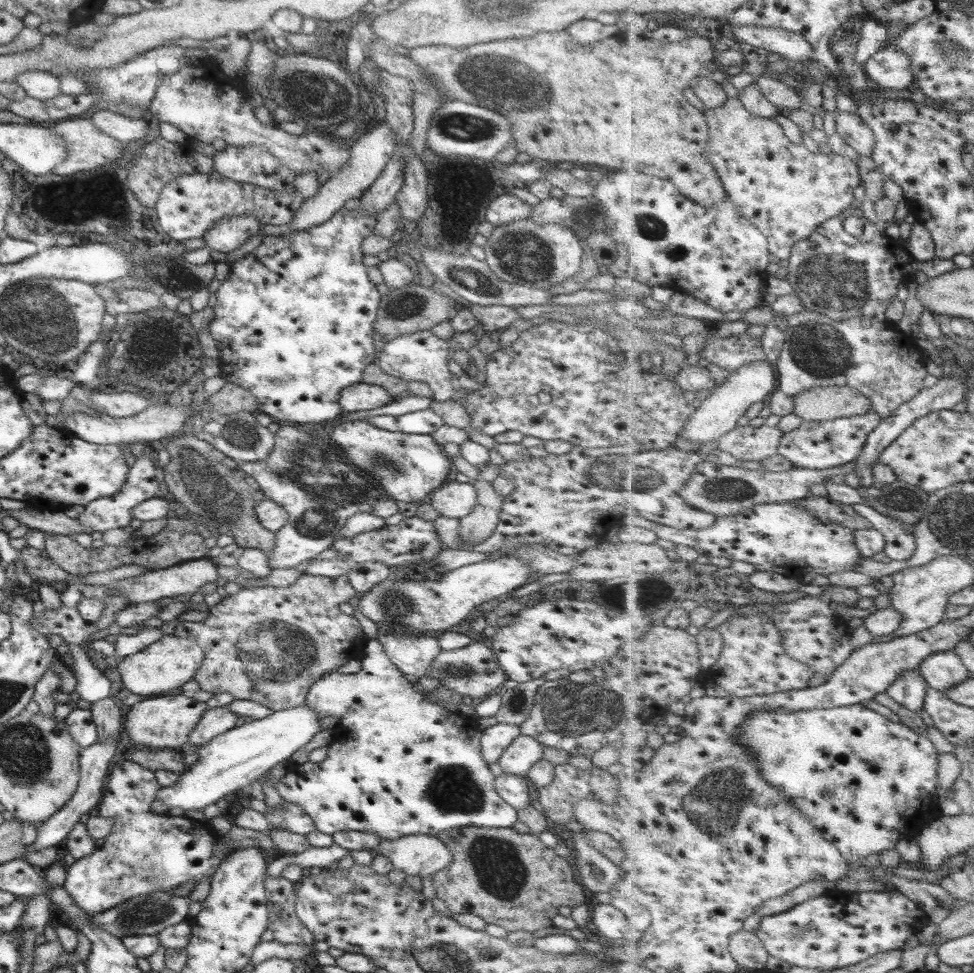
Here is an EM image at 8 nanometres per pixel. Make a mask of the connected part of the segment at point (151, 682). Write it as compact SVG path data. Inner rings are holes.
M163 635L157 642L143 648L141 652L135 652L118 660L117 675L125 692L144 697L159 697L169 694L171 690L185 685L192 680L201 668L203 653L198 644L185 638ZM153 694L153 696L151 696Z

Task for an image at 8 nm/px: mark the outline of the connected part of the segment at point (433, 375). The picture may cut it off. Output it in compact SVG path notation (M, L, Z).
M428 329L387 340L381 350L374 353L372 363L376 364L383 374L397 377L402 381L424 382L430 388L433 400L445 402L449 401L456 391L449 381L451 376L447 371L447 350L448 342L437 338Z

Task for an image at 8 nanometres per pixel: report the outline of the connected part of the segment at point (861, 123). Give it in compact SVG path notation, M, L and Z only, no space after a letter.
M835 110L837 132L863 156L873 156L876 136L873 129L862 119L861 114Z

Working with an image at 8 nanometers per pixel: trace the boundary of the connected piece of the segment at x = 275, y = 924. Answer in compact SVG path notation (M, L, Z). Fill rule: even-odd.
M266 876L264 877L264 887L265 887L265 896L266 896L266 909L268 914L268 925L267 929L271 930L273 934L273 939L281 944L304 944L304 945L313 945L316 941L316 938L305 928L297 918L297 915L294 913L294 904L295 904L295 887L296 884L292 883L290 880L287 880L285 877L281 876Z

